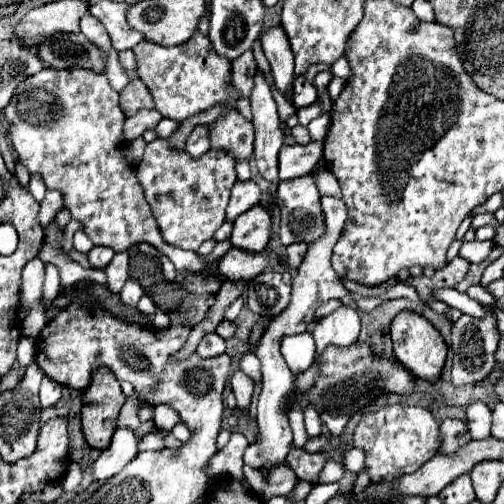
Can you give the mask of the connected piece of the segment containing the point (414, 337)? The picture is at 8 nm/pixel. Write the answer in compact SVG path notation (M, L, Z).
M404 310L392 320L392 342L394 342L394 354L398 362L402 362L406 368L410 368L418 378L434 382L440 378L442 366L446 362L446 344L440 332L426 320L422 314Z

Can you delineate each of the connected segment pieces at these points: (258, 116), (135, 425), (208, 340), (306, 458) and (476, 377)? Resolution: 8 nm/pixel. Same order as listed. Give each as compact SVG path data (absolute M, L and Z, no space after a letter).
M260 72L254 78L254 92L250 100L252 100L252 114L254 114L252 124L256 130L256 142L254 142L256 168L264 180L272 184L280 184L278 152L282 148L284 132L280 128L280 118L276 112L276 102L272 98L270 86L266 84Z
M138 396L134 398L128 398L124 408L120 410L120 416L118 416L118 422L116 422L116 428L128 428L136 434L136 440L140 442L146 432L150 432L154 428L154 422L140 422L138 420L138 406L136 406L136 400L140 400Z
M216 332L206 334L196 350L202 358L212 358L212 356L220 356L224 354L224 338L220 338Z
M292 448L288 454L288 464L296 472L296 476L312 484L318 482L318 474L326 460L328 454L308 454L306 450L296 450L296 448Z
M488 308L488 316L484 320L476 320L476 318L464 314L458 322L454 322L454 326L452 326L452 350L454 350L452 384L460 388L466 384L486 382L496 366L494 352L496 352L498 340L500 340L500 334L496 328L496 318L492 314L492 308Z

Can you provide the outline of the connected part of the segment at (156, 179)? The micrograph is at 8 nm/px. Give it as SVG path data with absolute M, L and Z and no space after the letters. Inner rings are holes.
M156 138L146 144L144 158L138 164L138 180L158 220L164 240L182 250L196 250L224 224L230 190L236 182L236 170L232 156L226 152L210 150L202 158L194 160L184 150L172 150L168 140Z

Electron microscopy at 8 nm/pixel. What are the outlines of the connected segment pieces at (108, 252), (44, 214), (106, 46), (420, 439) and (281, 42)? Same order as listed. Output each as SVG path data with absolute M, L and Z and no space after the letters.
M94 246L90 252L88 252L88 260L90 260L90 266L92 268L98 268L98 270L104 270L110 260L114 256L114 250L112 248L104 248L104 246Z
M50 190L44 200L40 202L40 212L38 212L38 222L42 224L48 224L48 220L52 220L58 212L62 210L62 194L56 192L56 190Z
M88 12L88 14L84 14L84 16L80 18L80 28L82 28L82 34L84 34L88 40L92 40L92 42L102 50L104 56L108 56L108 50L110 50L112 46L110 46L110 40L108 40L108 32L104 32L104 26L100 24L100 20L96 20L96 18Z
M392 404L360 420L354 430L352 446L366 452L364 468L372 482L396 482L398 478L416 472L422 464L435 456L441 441L439 425L428 408Z
M272 26L272 28L264 30L262 46L264 46L264 54L272 66L274 82L276 82L278 90L284 94L294 78L294 56L292 56L284 28Z

